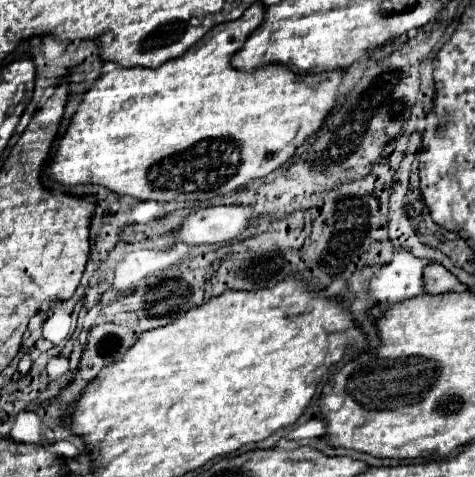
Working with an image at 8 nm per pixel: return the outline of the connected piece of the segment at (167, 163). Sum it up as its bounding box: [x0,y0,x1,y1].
[49,20,345,202]

